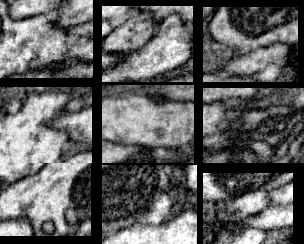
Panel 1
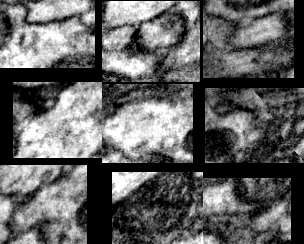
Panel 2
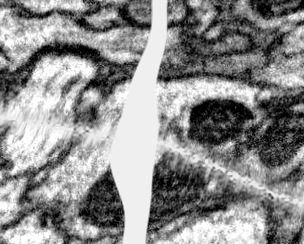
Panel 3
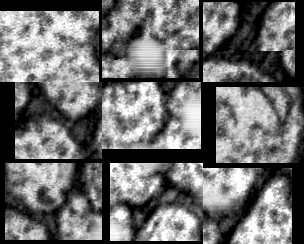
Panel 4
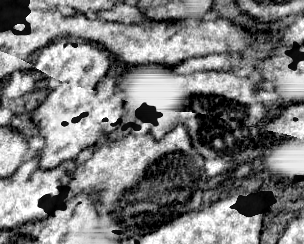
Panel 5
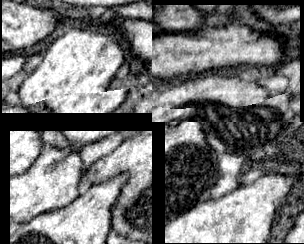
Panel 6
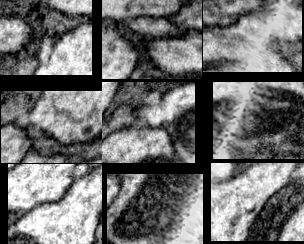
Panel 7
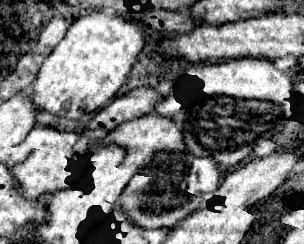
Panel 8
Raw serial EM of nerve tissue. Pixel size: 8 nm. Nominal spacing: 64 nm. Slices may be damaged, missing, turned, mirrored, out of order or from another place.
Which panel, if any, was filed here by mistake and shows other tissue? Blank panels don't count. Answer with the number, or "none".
4

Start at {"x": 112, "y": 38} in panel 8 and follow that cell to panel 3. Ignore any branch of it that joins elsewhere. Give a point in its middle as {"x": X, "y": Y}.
{"x": 48, "y": 108}

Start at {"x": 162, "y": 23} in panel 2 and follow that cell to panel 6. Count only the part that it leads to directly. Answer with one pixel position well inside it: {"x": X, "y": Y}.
{"x": 172, "y": 15}

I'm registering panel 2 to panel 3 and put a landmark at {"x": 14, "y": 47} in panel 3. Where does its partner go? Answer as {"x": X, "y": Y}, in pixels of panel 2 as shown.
{"x": 34, "y": 49}

